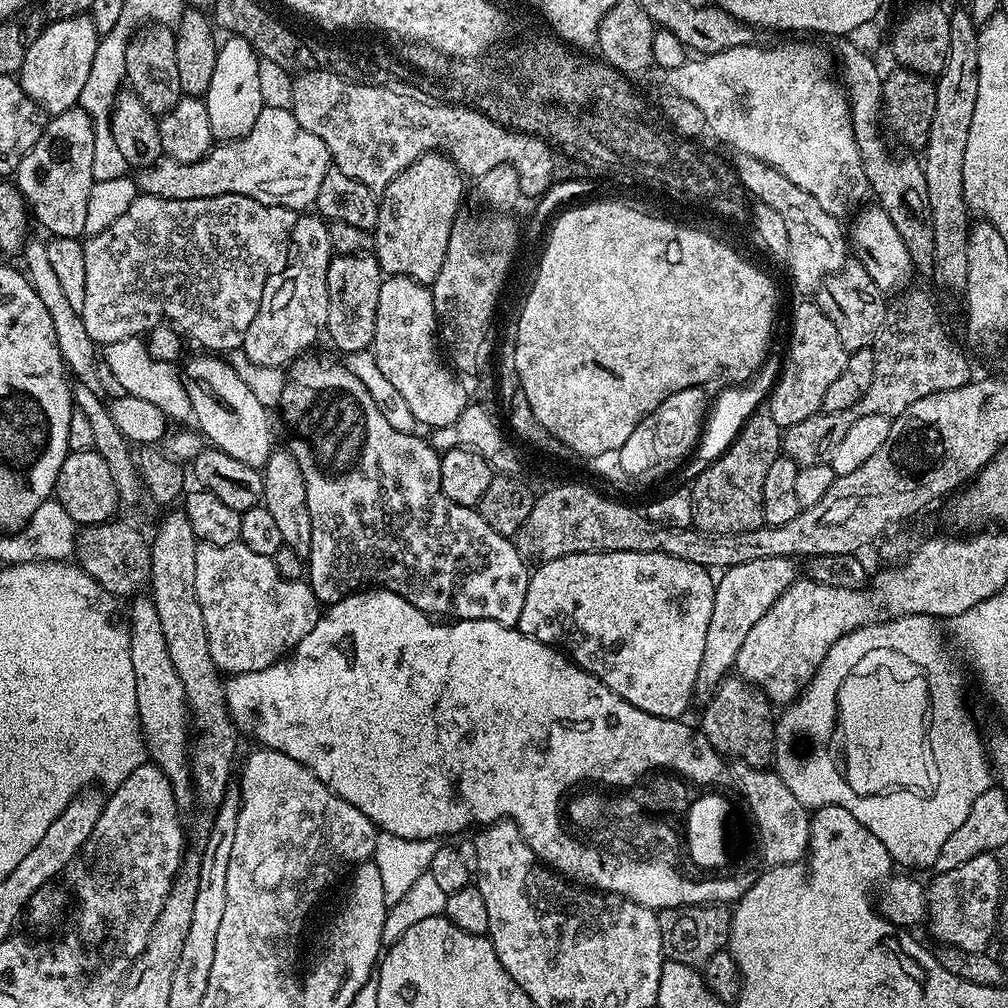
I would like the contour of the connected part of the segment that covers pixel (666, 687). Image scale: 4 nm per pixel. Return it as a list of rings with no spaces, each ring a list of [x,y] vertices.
[[[583,552],[582,554],[566,554],[562,558],[543,561],[540,568],[531,573],[526,590],[526,603],[522,605],[519,629],[528,636],[540,640],[543,644],[551,644],[563,650],[579,668],[585,668],[594,678],[598,678],[618,698],[630,702],[630,706],[638,706],[638,710],[646,710],[646,714],[654,714],[658,718],[679,720],[684,711],[691,706],[696,693],[698,665],[702,663],[702,649],[706,646],[706,630],[710,627],[710,610],[714,610],[714,594],[716,580],[707,568],[694,562],[682,562],[682,558],[670,558],[670,554],[661,552]]]

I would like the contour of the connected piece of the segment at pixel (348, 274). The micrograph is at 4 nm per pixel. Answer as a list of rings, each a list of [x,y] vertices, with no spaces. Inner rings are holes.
[[[333,255],[326,270],[326,294],[328,295],[328,322],[326,336],[341,354],[367,352],[374,338],[374,326],[378,322],[378,290],[385,277],[375,255]]]

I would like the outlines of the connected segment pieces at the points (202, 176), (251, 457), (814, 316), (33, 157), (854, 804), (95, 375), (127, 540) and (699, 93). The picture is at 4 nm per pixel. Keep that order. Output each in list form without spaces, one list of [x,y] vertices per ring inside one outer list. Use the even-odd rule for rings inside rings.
[[[265,106],[258,114],[258,122],[246,134],[237,140],[226,140],[217,143],[211,152],[196,162],[178,162],[162,158],[148,168],[139,169],[134,181],[137,189],[146,196],[161,196],[175,200],[190,198],[214,198],[218,194],[242,194],[246,198],[254,198],[270,206],[282,206],[293,210],[304,210],[315,205],[318,198],[318,186],[322,186],[322,178],[326,178],[330,167],[330,157],[326,150],[326,142],[318,138],[318,134],[310,134],[294,118],[294,114],[286,108],[270,108]]]
[[[200,354],[182,368],[184,389],[190,400],[192,416],[196,420],[195,427],[202,433],[205,441],[211,447],[221,448],[230,458],[238,458],[238,462],[246,462],[246,466],[263,469],[264,463],[270,458],[274,450],[272,444],[272,428],[268,425],[269,409],[254,394],[250,394],[250,386],[238,378],[238,374],[228,363],[227,359],[216,354]]]
[[[804,298],[800,305],[792,312],[792,337],[788,340],[788,353],[783,353],[783,364],[780,374],[766,399],[766,410],[774,422],[778,422],[781,430],[792,428],[798,422],[806,422],[806,418],[815,416],[822,409],[822,398],[834,378],[842,374],[842,366],[846,366],[848,353],[842,346],[842,338],[838,338],[838,330],[834,322],[824,312],[819,303],[811,304],[811,299]]]
[[[77,106],[51,117],[44,125],[42,138],[22,158],[16,167],[14,183],[24,196],[31,219],[48,231],[49,237],[80,238],[85,235],[86,202],[94,183],[94,130],[92,119]]]
[[[897,616],[887,622],[878,624],[867,624],[861,628],[854,629],[850,634],[838,638],[822,662],[818,666],[812,681],[804,687],[803,692],[779,713],[776,720],[776,751],[774,753],[774,771],[780,776],[782,782],[790,788],[795,798],[809,809],[821,808],[823,804],[833,804],[842,806],[842,810],[850,810],[882,846],[892,856],[897,865],[905,864],[908,868],[929,868],[935,865],[938,858],[938,850],[942,850],[942,845],[958,826],[970,814],[970,806],[974,806],[974,798],[978,794],[985,792],[993,783],[994,772],[990,767],[989,753],[986,751],[986,740],[980,737],[980,732],[976,729],[976,724],[972,721],[970,713],[964,709],[964,696],[960,693],[960,676],[956,673],[956,668],[952,665],[952,660],[948,657],[948,652],[944,649],[944,640],[940,637],[940,628],[935,619],[931,616]],[[868,648],[900,648],[900,652],[908,652],[911,660],[920,660],[920,671],[928,675],[928,680],[932,680],[932,700],[936,700],[936,720],[932,720],[932,752],[936,755],[938,770],[936,770],[936,780],[932,788],[924,790],[924,786],[902,786],[894,784],[888,790],[882,792],[880,798],[860,798],[860,794],[854,796],[854,788],[846,788],[838,776],[834,776],[834,766],[842,754],[842,744],[840,744],[840,734],[836,724],[836,699],[842,682],[845,678],[852,676],[856,670],[856,664],[860,659],[866,658]]]
[[[29,239],[25,243],[22,259],[24,259],[24,264],[22,263],[24,275],[32,283],[32,288],[38,294],[38,298],[42,298],[42,306],[50,310],[50,322],[54,322],[54,338],[58,342],[58,350],[64,359],[65,369],[69,373],[76,372],[75,379],[81,384],[90,386],[90,390],[94,390],[96,396],[107,397],[109,390],[103,385],[106,376],[102,371],[98,346],[90,338],[90,334],[86,334],[86,322],[82,322],[80,312],[74,310],[74,306],[70,306],[69,300],[66,299],[66,294],[62,291],[62,286],[50,263],[50,257],[46,255],[45,241]]]
[[[113,518],[101,524],[85,524],[76,533],[75,563],[102,590],[117,598],[131,598],[149,583],[152,550],[149,541],[132,524],[121,518]]]
[[[753,42],[709,56],[700,54],[689,58],[678,70],[664,72],[663,83],[678,82],[676,92],[702,110],[708,123],[707,131],[717,141],[734,147],[742,156],[758,158],[786,174],[794,186],[802,186],[806,194],[813,196],[826,214],[851,217],[865,203],[864,195],[869,195],[870,185],[858,154],[858,142],[854,142],[848,98],[843,87],[833,77],[833,81],[828,77],[827,54],[816,44],[780,44],[777,48],[759,48],[758,44]]]

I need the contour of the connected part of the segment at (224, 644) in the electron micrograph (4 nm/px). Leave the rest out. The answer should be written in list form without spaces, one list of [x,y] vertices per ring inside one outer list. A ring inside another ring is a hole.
[[[197,543],[194,554],[194,590],[198,606],[202,606],[202,622],[206,622],[206,634],[210,642],[210,654],[217,669],[224,674],[266,670],[289,650],[295,648],[322,615],[321,605],[312,592],[311,584],[303,579],[287,581],[275,569],[273,557],[254,554],[250,546],[242,543],[214,546]]]

